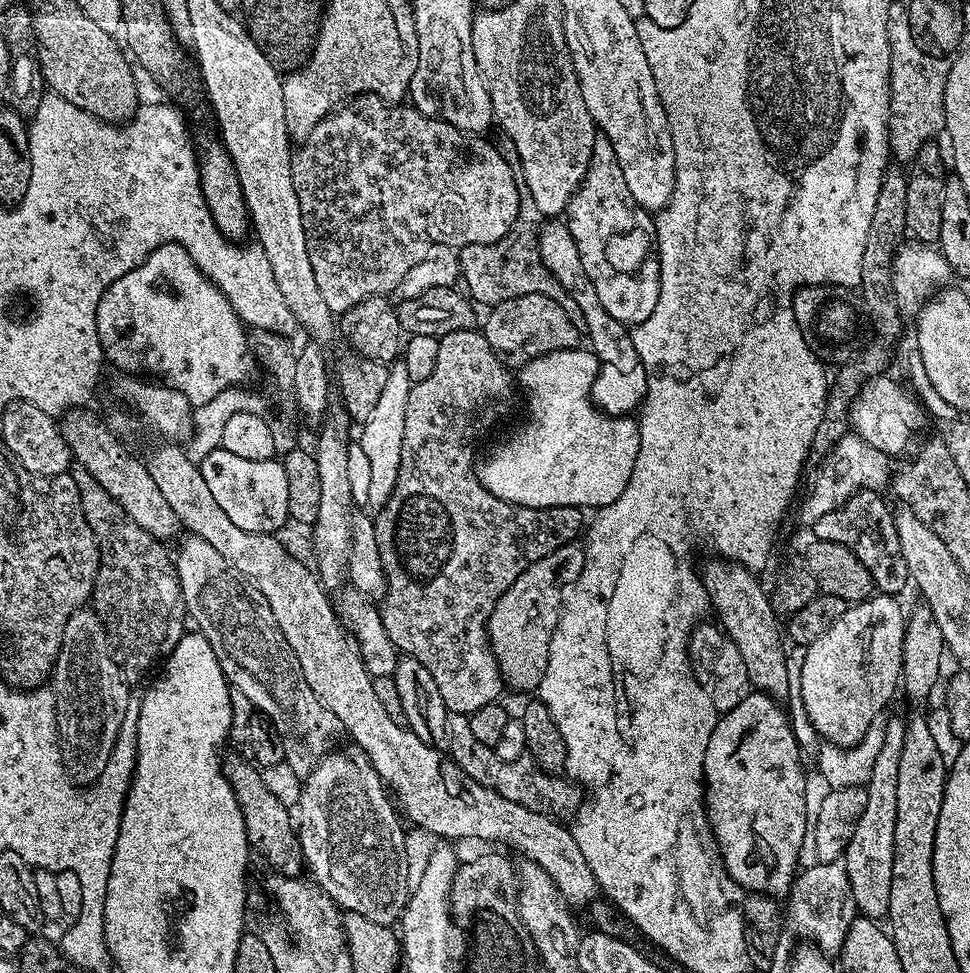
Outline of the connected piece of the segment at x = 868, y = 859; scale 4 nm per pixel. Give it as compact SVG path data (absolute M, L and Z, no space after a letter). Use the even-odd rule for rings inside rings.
M903 719L887 721L882 750L874 761L866 785L866 810L862 810L862 818L858 818L842 857L857 913L877 922L887 917L890 906L890 882L894 874L894 822L898 822L898 758L902 758L904 726Z

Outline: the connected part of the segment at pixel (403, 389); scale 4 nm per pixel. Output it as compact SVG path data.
M396 362L388 369L386 387L378 397L378 403L370 413L370 418L359 425L358 445L366 452L371 467L370 491L367 507L379 510L386 506L390 494L394 494L394 482L398 482L398 466L402 466L402 434L406 431L406 398L410 398L413 382L406 374L403 362Z

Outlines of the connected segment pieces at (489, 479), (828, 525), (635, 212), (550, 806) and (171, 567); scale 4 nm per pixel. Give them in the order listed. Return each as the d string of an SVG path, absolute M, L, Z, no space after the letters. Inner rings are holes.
M584 346L567 348L566 350L554 350L553 352L546 353L544 356L529 360L527 364L519 369L519 372L518 384L521 384L528 391L528 421L525 422L524 429L513 440L508 440L505 444L498 445L485 460L483 457L479 461L478 475L482 486L486 486L486 490L490 490L490 494L494 494L506 502L521 504L527 508L579 508L581 510L595 510L597 508L604 508L610 502L614 502L618 498L618 494L622 494L622 490L626 490L626 482L630 482L630 474L634 470L634 462L638 458L638 450L640 449L640 425L631 415L612 416L598 410L591 394L592 387L598 383L599 376L596 375L601 375L602 372L599 358Z
M872 490L855 492L846 503L838 506L838 510L830 510L830 514L822 514L822 518L818 518L818 522L814 526L814 532L816 532L814 536L818 540L838 542L842 546L846 546L846 550L850 550L854 554L854 558L858 558L858 562L862 562L862 566L866 566L866 570L870 572L875 591L886 596L896 596L902 586L909 581L908 567L906 558L902 558L902 546L898 546L898 532L893 509L888 509L887 502L880 496L883 495Z
M597 135L590 166L566 209L566 223L602 307L618 322L635 326L646 322L658 306L660 260L656 256L654 220L648 209L634 202L614 158L614 146Z
M449 712L446 730L447 751L452 751L457 766L469 776L467 779L471 783L481 784L484 788L493 788L502 798L518 806L526 806L526 810L543 812L553 818L575 817L577 810L582 806L582 789L571 779L560 774L543 772L531 758L521 758L514 762L499 760L495 748L488 748L482 742L478 742L478 738L474 738L465 713Z
M76 466L71 469L74 482L77 483L81 495L82 509L92 521L92 526L99 533L103 543L100 569L96 572L96 581L92 587L90 607L98 614L104 624L111 647L115 655L122 661L122 671L125 677L140 676L147 668L155 669L178 646L186 631L186 613L182 586L178 582L175 559L170 555L163 543L156 540L134 519L122 510L122 506L102 488L102 484L95 481L88 469Z

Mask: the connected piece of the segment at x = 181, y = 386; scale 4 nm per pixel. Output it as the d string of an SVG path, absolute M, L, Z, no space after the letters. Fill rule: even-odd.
M163 244L160 248L154 249L134 270L130 270L130 274L122 274L122 278L118 278L118 282L111 284L102 294L102 298L98 302L96 321L98 322L98 338L104 346L105 359L109 365L114 364L126 372L146 372L158 376L156 378L165 387L178 390L194 408L210 402L212 398L216 398L217 394L228 388L246 384L246 381L253 376L256 366L258 367L258 360L250 338L248 340L244 334L246 331L244 321L230 306L228 299L220 293L218 286L214 286L204 277L202 270L198 270L198 266L192 261L190 254L186 254L186 250L181 244Z

